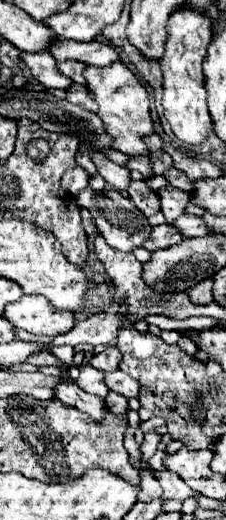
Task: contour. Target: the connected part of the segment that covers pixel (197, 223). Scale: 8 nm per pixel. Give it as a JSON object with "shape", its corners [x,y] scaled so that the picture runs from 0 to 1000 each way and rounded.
{"shape":[[[805,413],[788,417],[788,425],[761,429],[770,440],[788,440],[788,448],[805,448],[805,456],[912,456],[929,452],[929,440],[903,433],[894,417],[867,413]]]}

